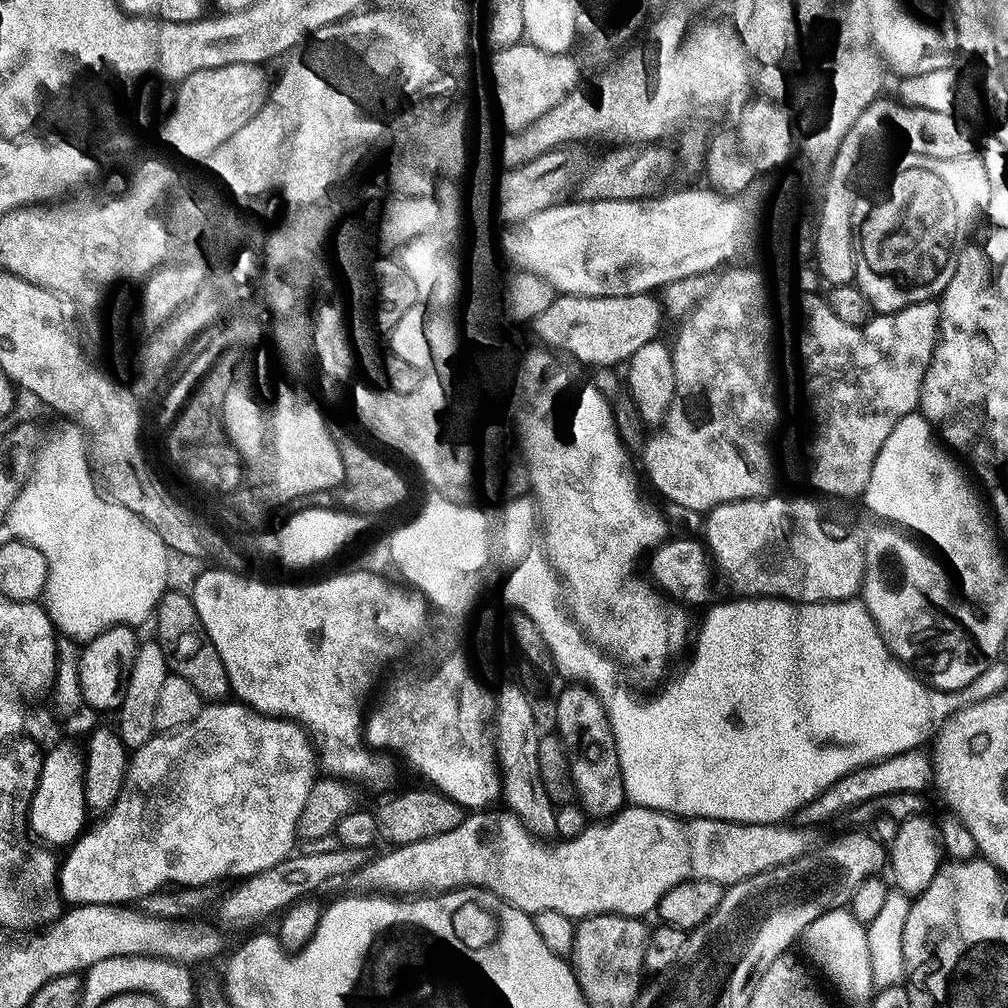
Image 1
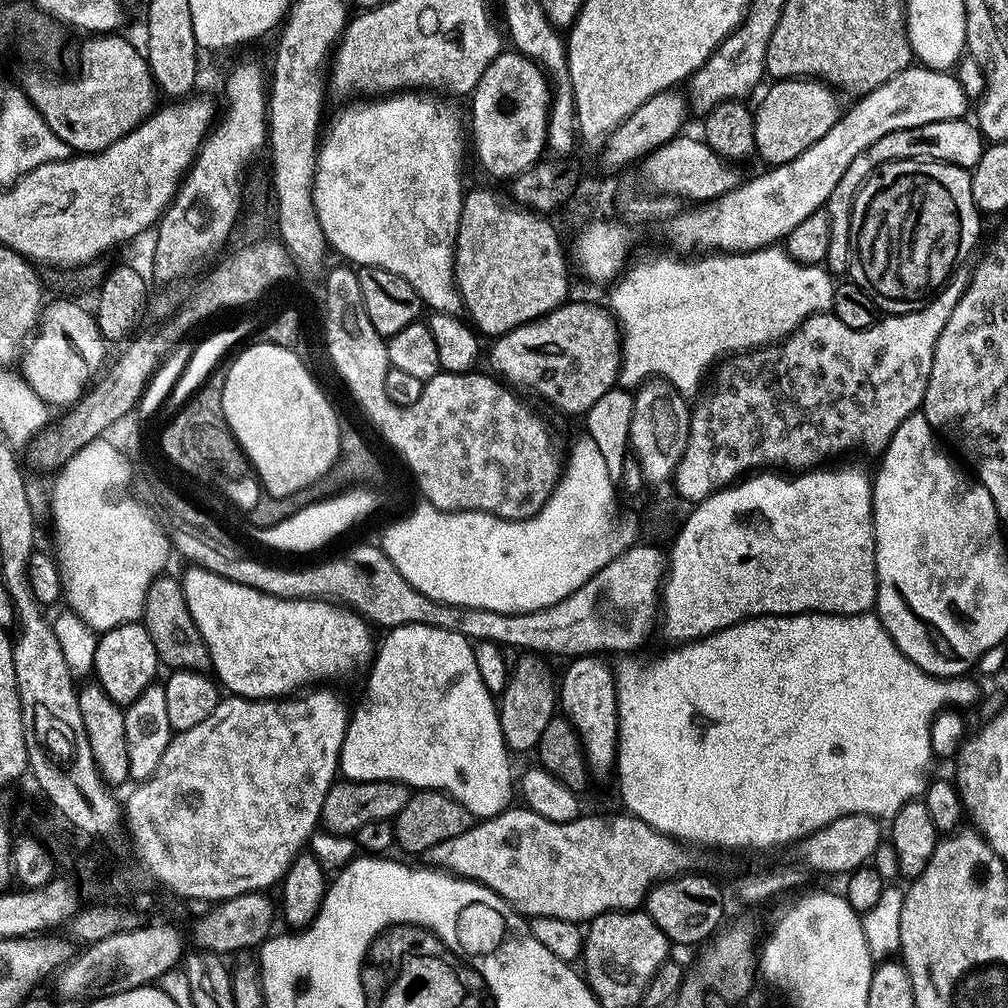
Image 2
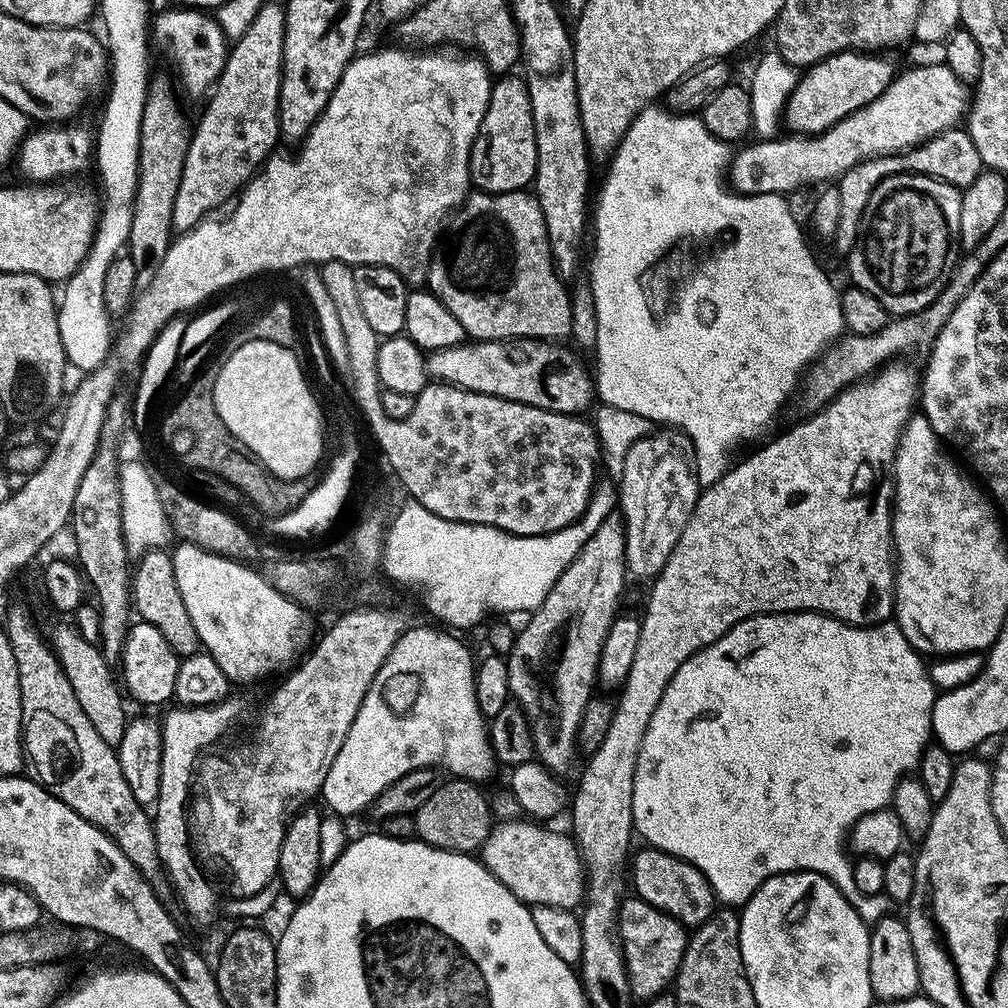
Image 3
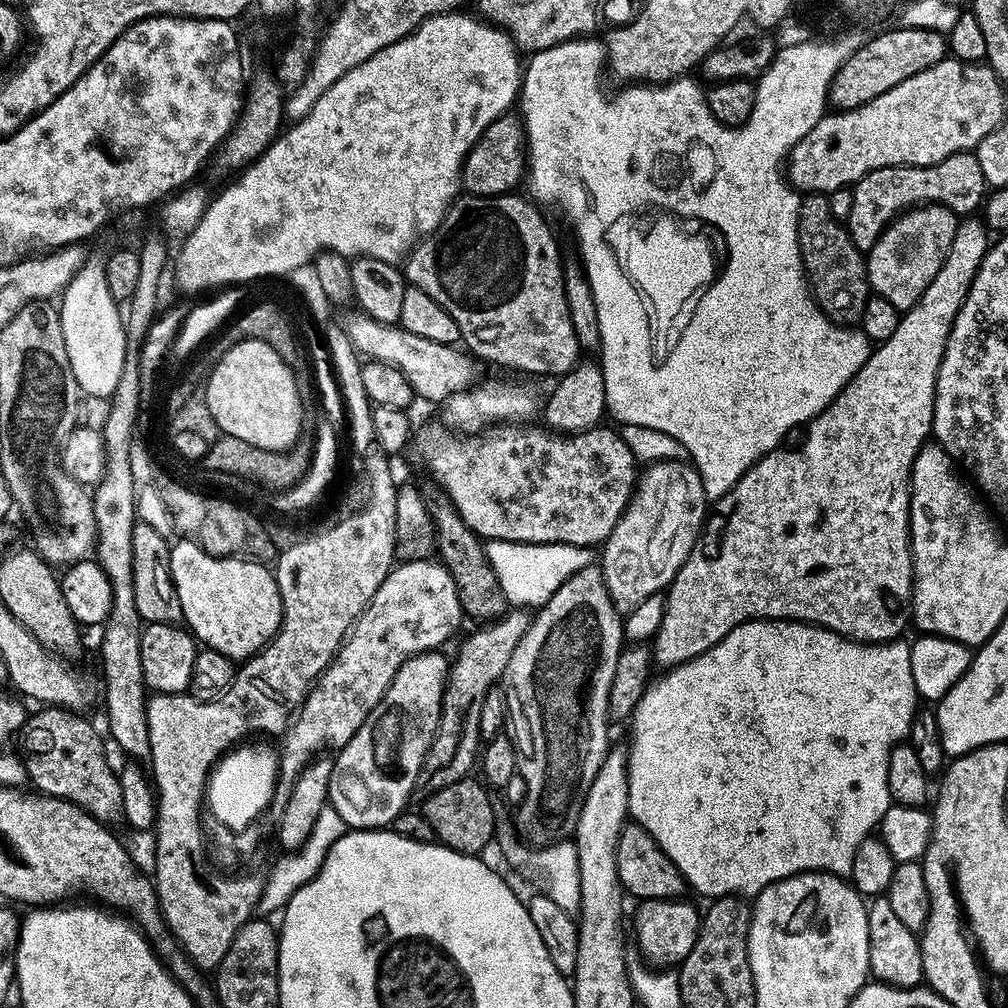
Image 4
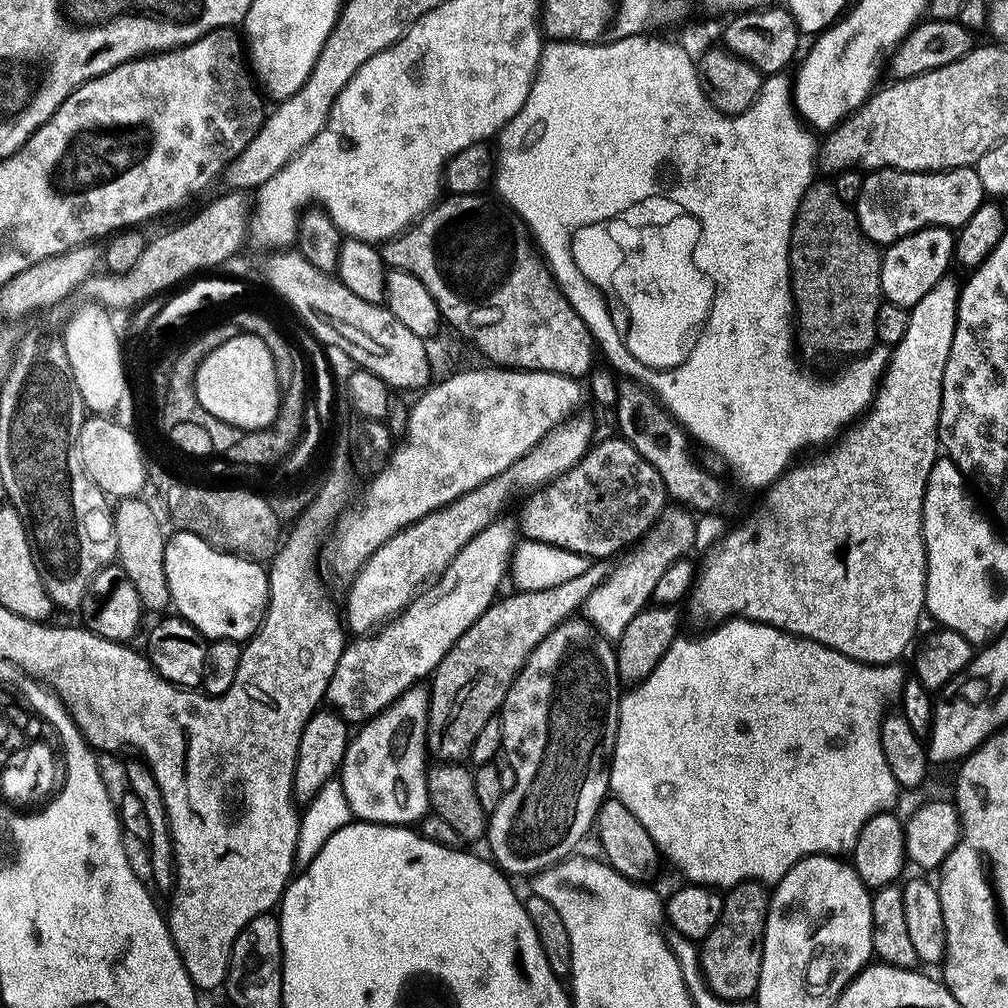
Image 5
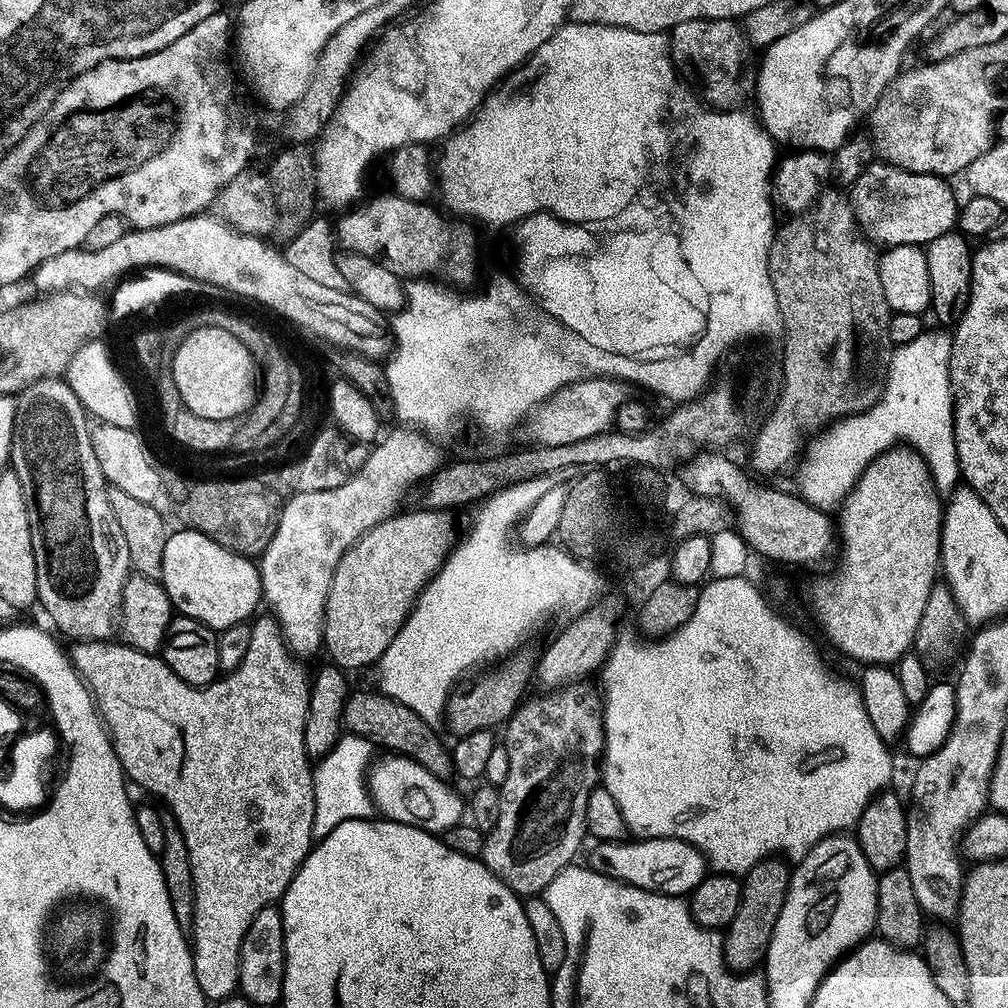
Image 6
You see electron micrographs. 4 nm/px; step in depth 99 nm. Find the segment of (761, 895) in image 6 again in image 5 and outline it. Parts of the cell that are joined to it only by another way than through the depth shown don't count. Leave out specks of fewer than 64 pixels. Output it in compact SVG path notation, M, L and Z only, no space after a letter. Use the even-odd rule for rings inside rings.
M758 880L735 884L723 893L724 905L718 922L698 948L704 983L719 1000L751 1001L755 997L762 974L769 895L769 889Z

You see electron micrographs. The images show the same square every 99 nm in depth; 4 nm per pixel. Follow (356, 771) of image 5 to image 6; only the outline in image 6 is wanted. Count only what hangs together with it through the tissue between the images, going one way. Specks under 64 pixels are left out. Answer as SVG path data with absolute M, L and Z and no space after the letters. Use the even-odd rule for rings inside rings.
M384 754L366 772L368 795L381 817L433 834L443 834L461 823L466 816L465 797L460 797L454 789L447 788L444 784L447 783L441 777L430 774L430 770L426 770L416 760L399 754Z

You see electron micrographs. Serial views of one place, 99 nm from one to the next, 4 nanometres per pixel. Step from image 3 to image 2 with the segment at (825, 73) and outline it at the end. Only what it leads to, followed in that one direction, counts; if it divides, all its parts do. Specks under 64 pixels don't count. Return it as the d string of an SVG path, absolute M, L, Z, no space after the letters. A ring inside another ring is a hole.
M793 78L790 80L776 80L768 88L768 93L760 100L760 105L755 105L752 122L754 124L754 152L768 163L768 166L785 164L798 154L802 154L818 138L825 136L836 125L842 108L836 105L837 93L829 85L815 78Z

